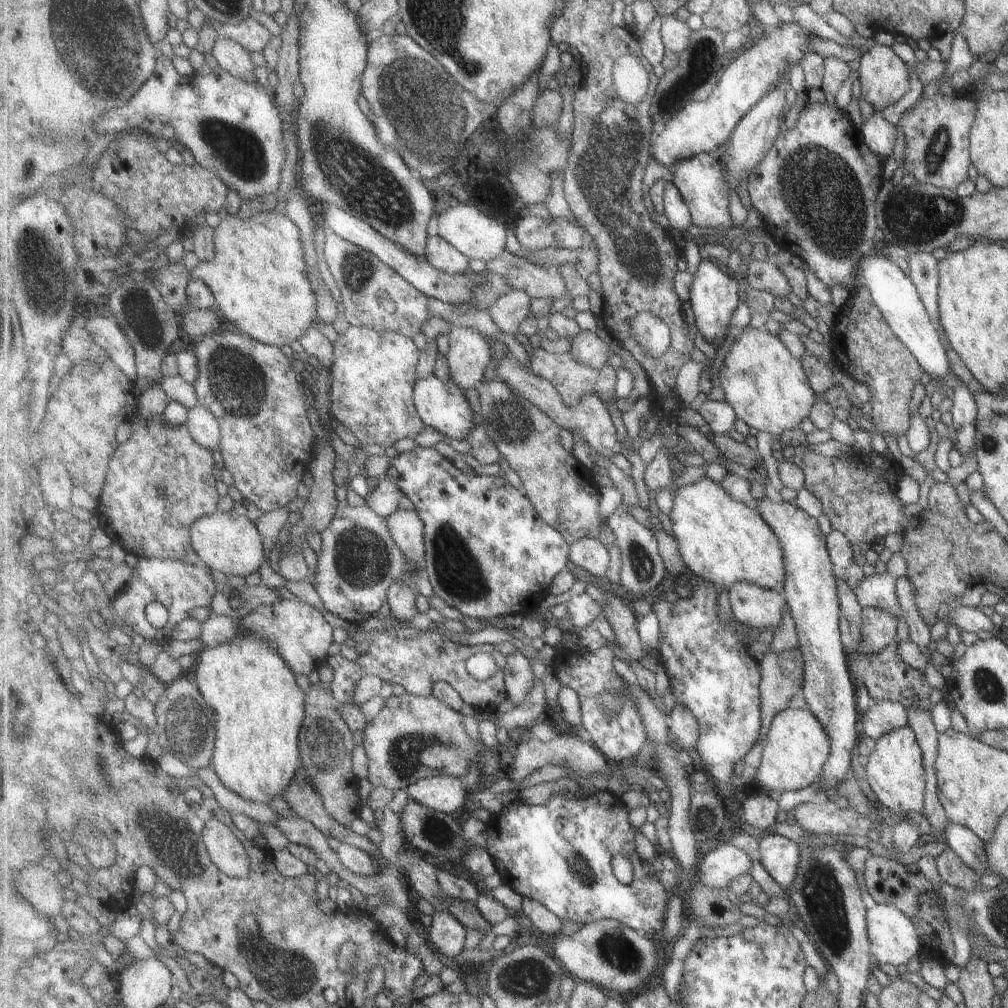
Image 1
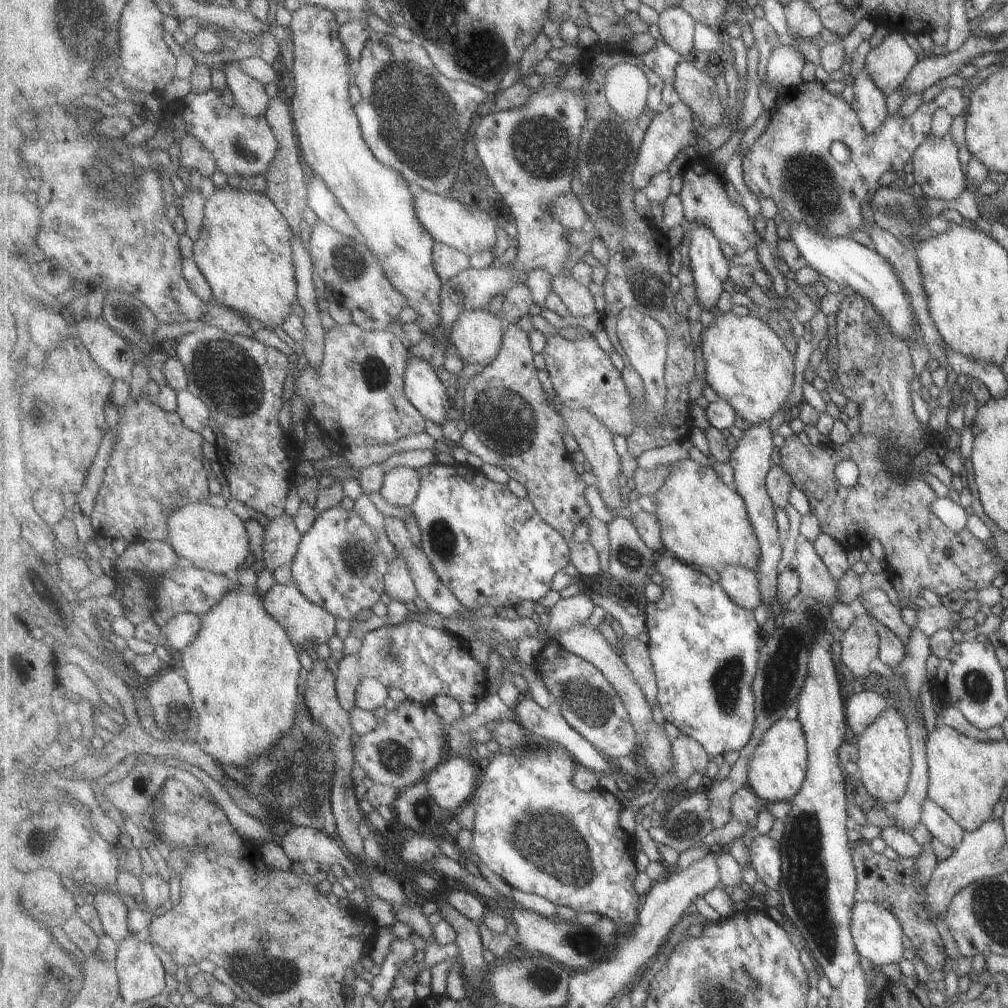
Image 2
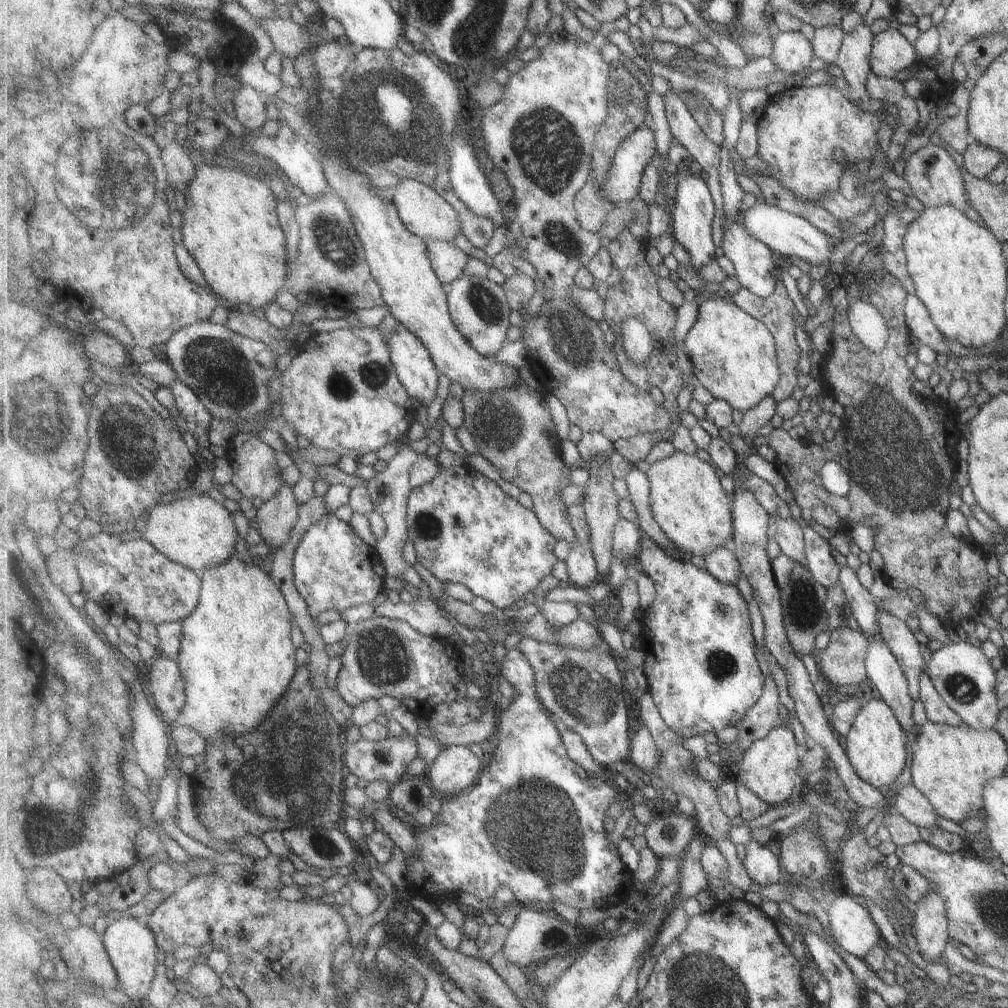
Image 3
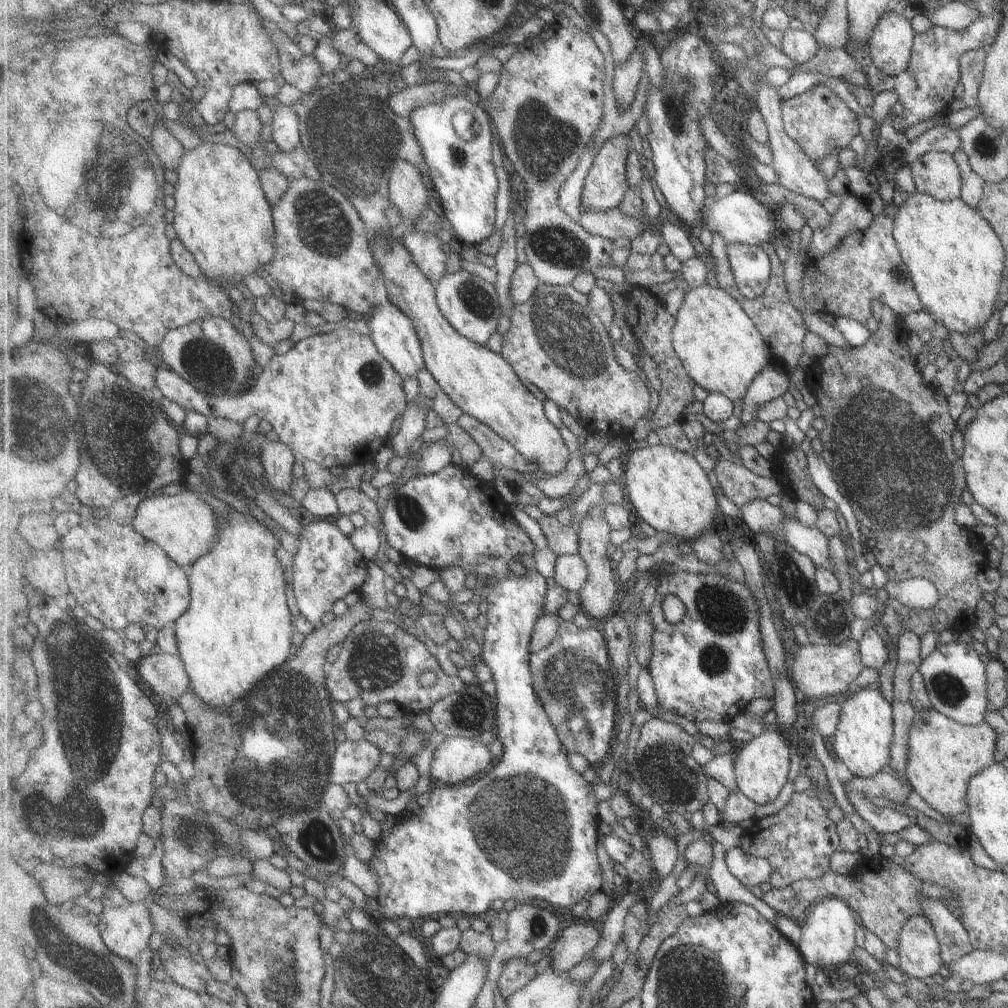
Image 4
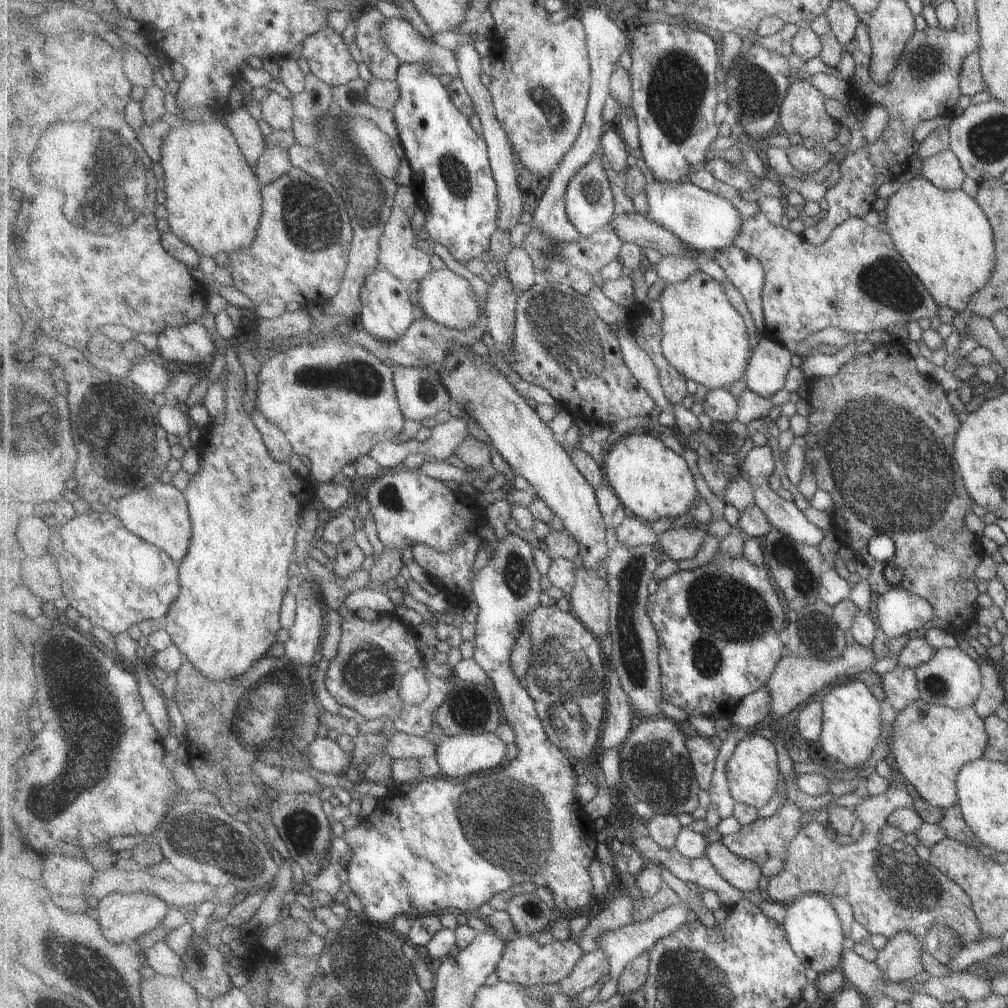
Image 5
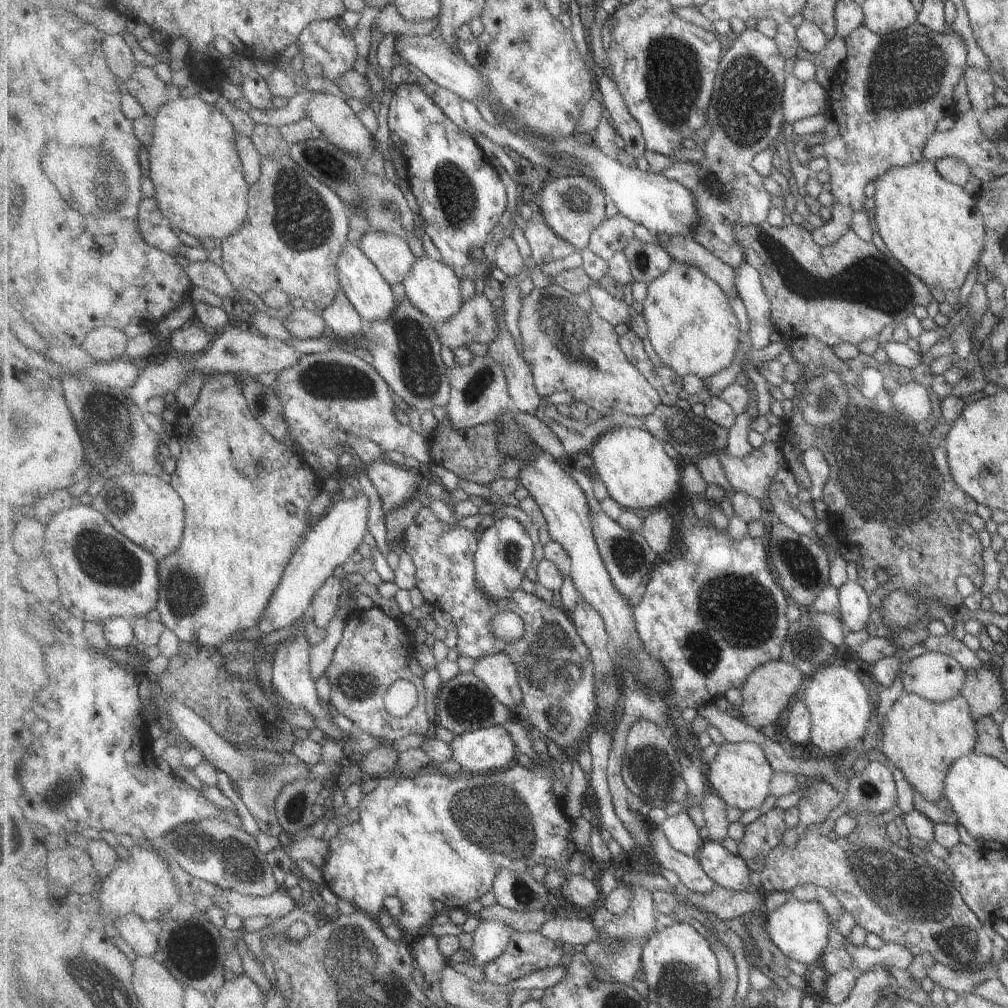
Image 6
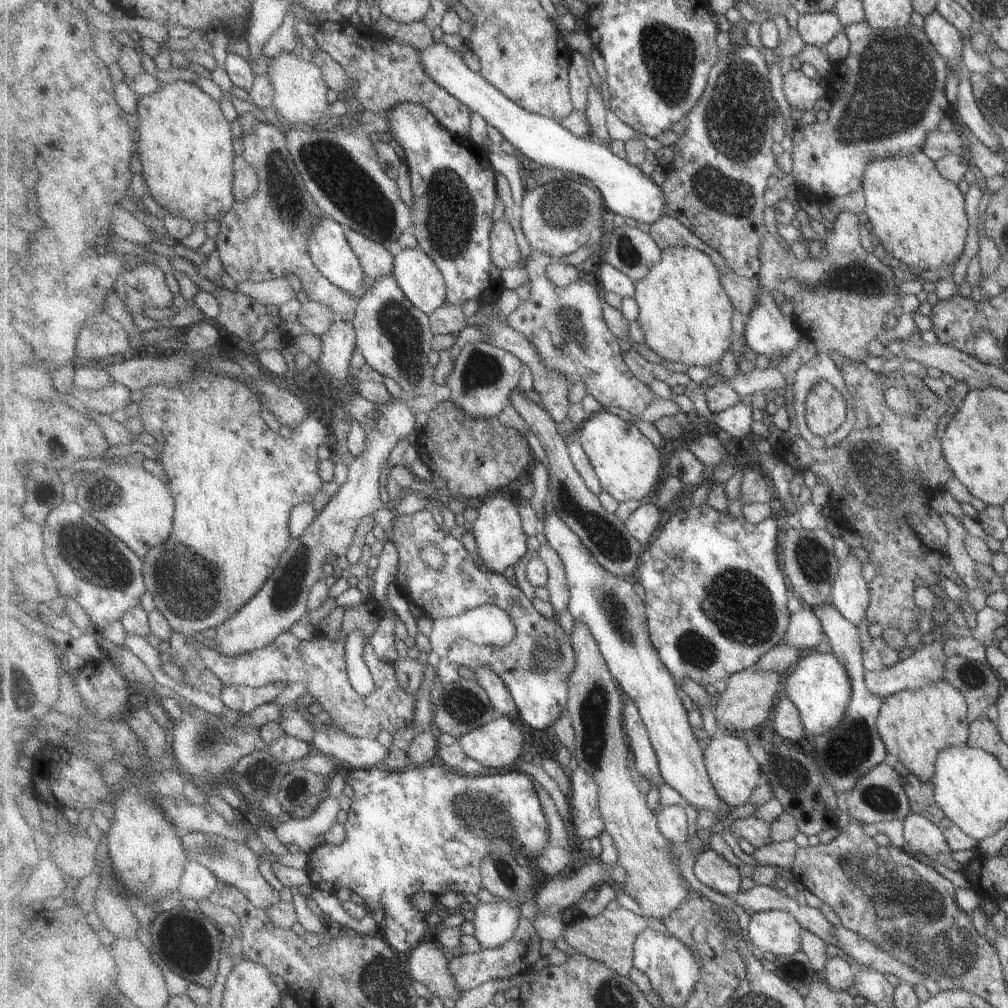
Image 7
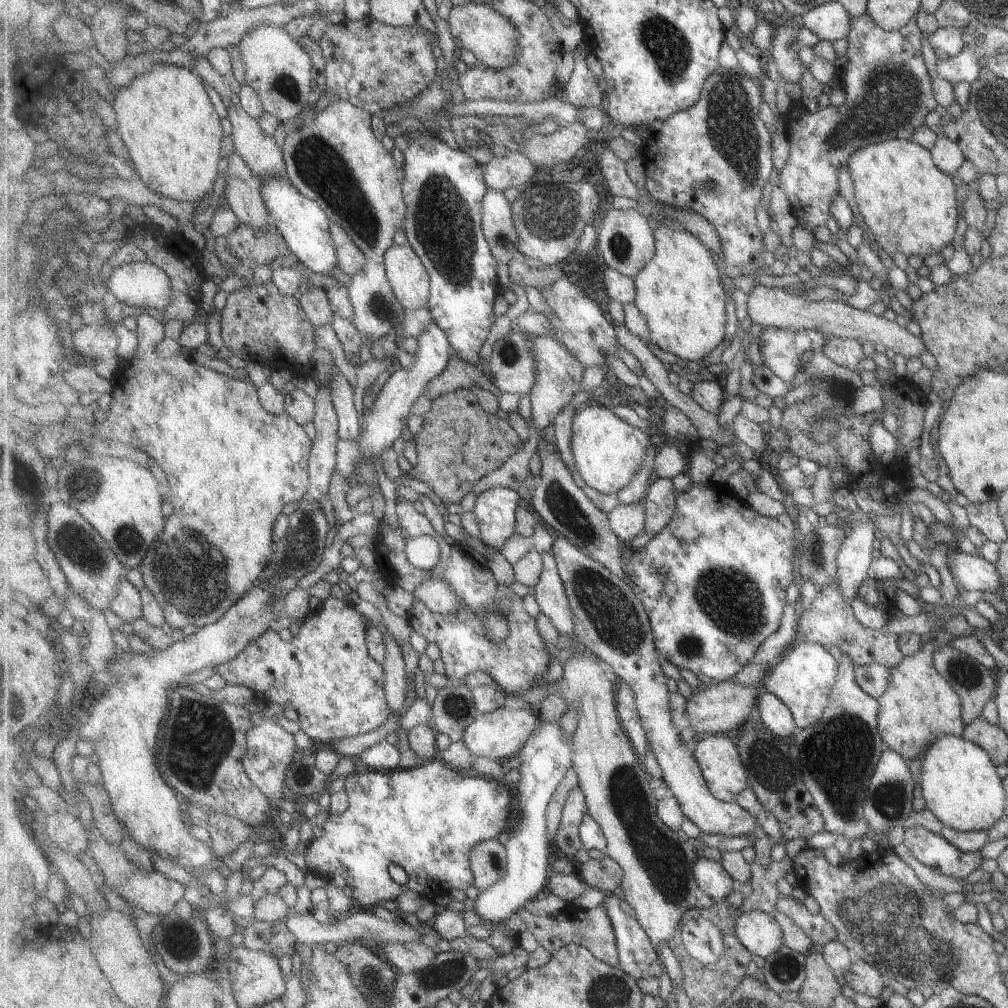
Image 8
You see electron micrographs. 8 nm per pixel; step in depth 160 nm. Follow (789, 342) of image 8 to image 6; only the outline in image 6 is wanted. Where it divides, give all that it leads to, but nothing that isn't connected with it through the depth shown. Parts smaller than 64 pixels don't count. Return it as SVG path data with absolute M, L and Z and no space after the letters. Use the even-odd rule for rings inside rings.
M749 261L736 268L736 287L746 308L751 346L755 349L774 347L771 342L774 324L770 315L770 298L764 290L761 273Z

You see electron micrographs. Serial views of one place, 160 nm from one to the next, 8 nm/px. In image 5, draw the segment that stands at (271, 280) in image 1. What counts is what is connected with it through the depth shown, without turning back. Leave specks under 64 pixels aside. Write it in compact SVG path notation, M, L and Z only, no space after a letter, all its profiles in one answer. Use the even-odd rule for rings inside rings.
M182 118L182 123L164 138L160 164L164 170L164 206L171 232L199 251L201 256L212 258L221 252L229 256L254 244L264 213L263 184L227 125L215 120L212 123L194 122Z

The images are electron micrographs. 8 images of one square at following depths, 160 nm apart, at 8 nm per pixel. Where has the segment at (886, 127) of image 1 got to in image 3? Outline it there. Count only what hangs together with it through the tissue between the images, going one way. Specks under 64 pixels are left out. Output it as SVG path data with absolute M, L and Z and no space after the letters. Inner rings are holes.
M861 20L851 33L846 34L835 61L846 80L845 92L849 93L855 103L861 100L874 101L867 88L867 81L872 73L870 58L874 36L871 28Z

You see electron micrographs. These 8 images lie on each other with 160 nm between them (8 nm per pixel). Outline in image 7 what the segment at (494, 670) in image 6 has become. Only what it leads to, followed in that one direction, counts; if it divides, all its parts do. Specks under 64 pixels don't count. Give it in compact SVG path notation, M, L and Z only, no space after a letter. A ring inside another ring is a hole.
M483 666L483 668L477 668L473 671L476 675L476 682L487 692L496 717L508 716L513 710L518 710L509 688L505 686L505 682L491 668Z

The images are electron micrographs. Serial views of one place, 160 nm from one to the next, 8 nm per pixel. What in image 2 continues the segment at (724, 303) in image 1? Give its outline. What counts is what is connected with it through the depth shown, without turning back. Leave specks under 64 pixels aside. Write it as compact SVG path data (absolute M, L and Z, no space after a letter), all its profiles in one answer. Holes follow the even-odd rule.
M690 223L691 238L688 257L693 272L693 286L698 304L708 312L717 309L717 302L730 280L731 265L721 250L721 241L706 225Z

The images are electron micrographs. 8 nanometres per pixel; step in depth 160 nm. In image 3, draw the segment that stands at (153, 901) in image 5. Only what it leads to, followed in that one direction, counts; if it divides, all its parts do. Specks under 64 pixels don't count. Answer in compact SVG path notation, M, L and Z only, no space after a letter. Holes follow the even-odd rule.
M125 916L121 920L108 924L104 932L104 942L118 970L119 990L131 999L145 998L151 990L151 982L155 980L155 970L162 955L154 932L147 926L147 923L138 918Z

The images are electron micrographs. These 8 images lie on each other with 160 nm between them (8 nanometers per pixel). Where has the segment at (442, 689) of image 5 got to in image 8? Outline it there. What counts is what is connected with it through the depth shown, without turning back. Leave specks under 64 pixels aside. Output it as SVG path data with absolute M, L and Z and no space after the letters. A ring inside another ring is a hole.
M328 597L320 612L313 612L302 622L299 632L289 641L283 640L277 631L269 629L233 661L220 664L214 669L229 685L250 688L262 702L277 702L294 708L299 714L302 732L311 737L318 746L331 740L365 734L383 726L392 708L389 706L385 687L384 666L379 664L368 649L368 626L363 614L346 599Z

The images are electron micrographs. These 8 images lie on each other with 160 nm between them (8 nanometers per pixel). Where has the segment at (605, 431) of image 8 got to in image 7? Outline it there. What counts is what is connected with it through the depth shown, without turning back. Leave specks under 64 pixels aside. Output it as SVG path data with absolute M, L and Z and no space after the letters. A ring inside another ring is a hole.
M601 408L582 421L578 432L603 491L619 502L632 499L643 501L653 492L663 473L663 456L635 424Z

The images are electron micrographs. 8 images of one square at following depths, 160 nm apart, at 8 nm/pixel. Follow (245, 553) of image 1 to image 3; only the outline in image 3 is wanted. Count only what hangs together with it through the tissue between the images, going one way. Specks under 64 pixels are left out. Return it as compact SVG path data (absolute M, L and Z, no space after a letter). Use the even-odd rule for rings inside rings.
M207 494L185 498L167 498L151 509L147 516L146 531L141 538L149 541L167 558L182 564L198 574L229 561L237 546L237 526L231 512L222 503Z

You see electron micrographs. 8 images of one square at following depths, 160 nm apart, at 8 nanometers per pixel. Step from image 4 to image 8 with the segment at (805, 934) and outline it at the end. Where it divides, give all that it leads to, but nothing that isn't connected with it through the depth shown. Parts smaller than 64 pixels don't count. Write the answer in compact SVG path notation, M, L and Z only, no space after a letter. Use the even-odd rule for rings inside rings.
M755 909L744 912L737 919L736 933L745 948L765 959L785 946L784 930L773 911Z

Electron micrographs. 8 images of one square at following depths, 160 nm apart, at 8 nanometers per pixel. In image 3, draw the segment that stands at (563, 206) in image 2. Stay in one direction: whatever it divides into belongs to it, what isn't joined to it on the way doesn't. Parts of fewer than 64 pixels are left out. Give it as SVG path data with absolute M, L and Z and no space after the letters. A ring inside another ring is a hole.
M590 178L576 194L576 213L578 214L579 224L585 230L598 232L605 224L609 212L615 207L615 204L601 196L599 186L594 178Z

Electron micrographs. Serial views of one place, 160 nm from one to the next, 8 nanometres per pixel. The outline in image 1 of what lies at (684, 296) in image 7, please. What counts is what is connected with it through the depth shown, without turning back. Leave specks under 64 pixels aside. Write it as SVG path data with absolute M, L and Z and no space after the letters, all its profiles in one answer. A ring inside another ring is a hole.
M744 327L735 337L718 378L725 400L735 409L739 419L757 431L774 435L798 429L814 410L817 393L810 383L801 358L793 356L776 334L765 328Z

